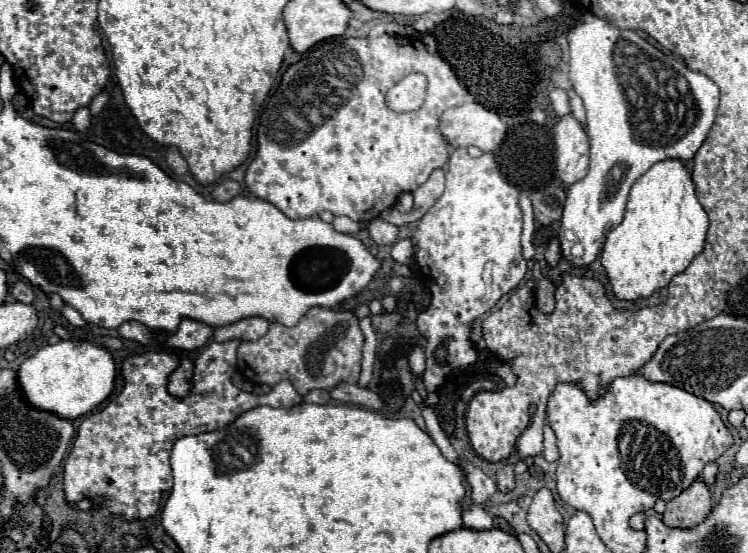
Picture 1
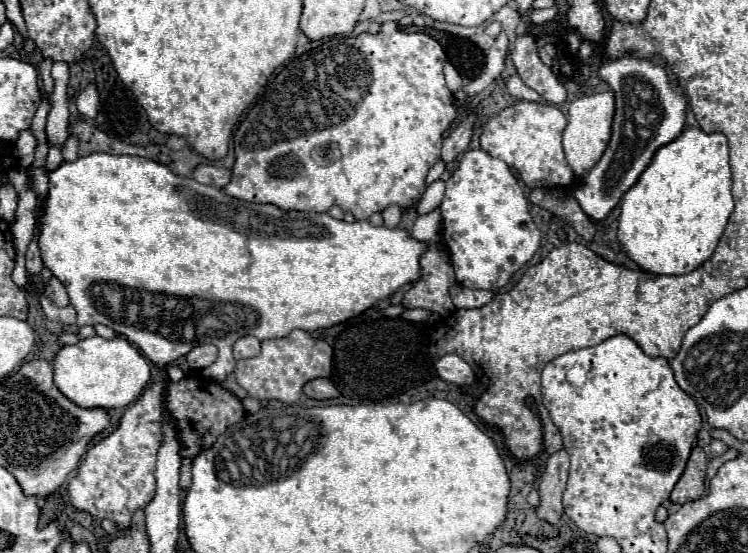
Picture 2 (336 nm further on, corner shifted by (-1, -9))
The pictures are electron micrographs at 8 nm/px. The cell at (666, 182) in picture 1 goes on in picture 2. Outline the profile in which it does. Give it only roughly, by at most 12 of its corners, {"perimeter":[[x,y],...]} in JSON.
{"perimeter":[[685,127],[625,193],[617,239],[685,275],[731,213],[725,135]]}

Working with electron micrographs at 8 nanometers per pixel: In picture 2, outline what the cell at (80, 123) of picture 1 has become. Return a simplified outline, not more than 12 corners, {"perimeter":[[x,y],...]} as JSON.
{"perimeter":[[89,85],[77,97],[79,115],[93,119],[97,115],[97,87]]}

